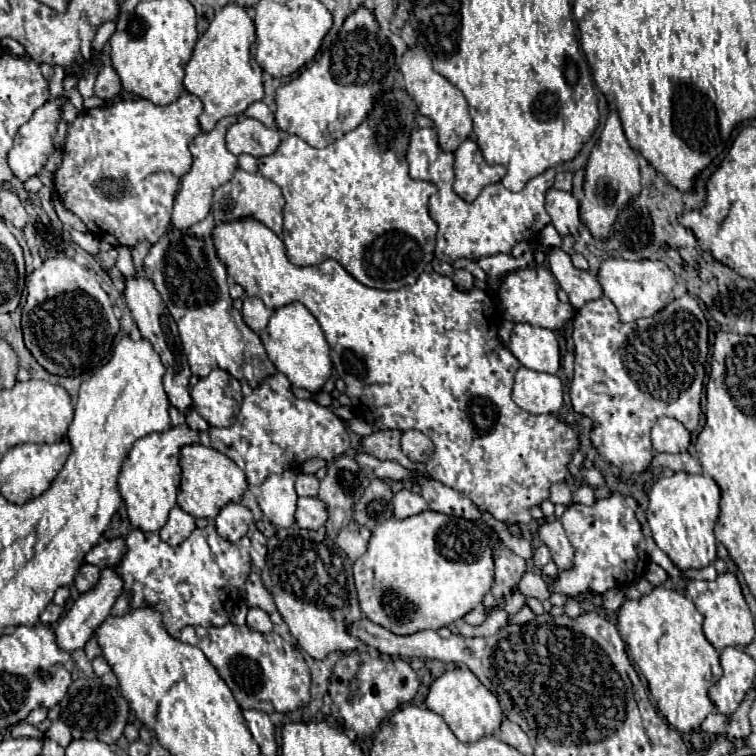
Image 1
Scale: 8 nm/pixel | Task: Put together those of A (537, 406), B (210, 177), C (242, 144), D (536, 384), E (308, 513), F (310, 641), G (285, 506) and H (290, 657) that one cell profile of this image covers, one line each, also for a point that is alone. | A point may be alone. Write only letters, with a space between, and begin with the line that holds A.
A D
B
C
E
F
G
H

